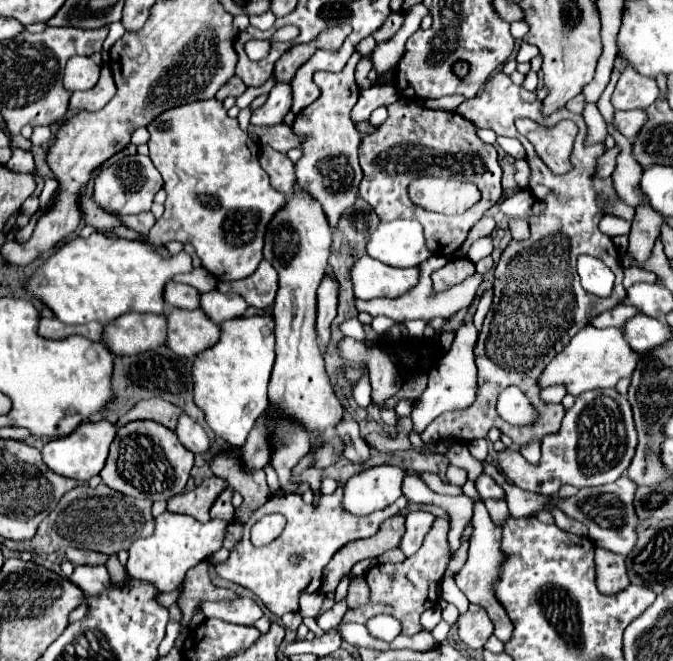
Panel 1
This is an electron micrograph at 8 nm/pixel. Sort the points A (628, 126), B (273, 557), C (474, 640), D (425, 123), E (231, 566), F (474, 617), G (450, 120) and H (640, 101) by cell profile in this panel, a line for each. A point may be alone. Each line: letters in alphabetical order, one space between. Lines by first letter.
A
B E
C F
D G
H

